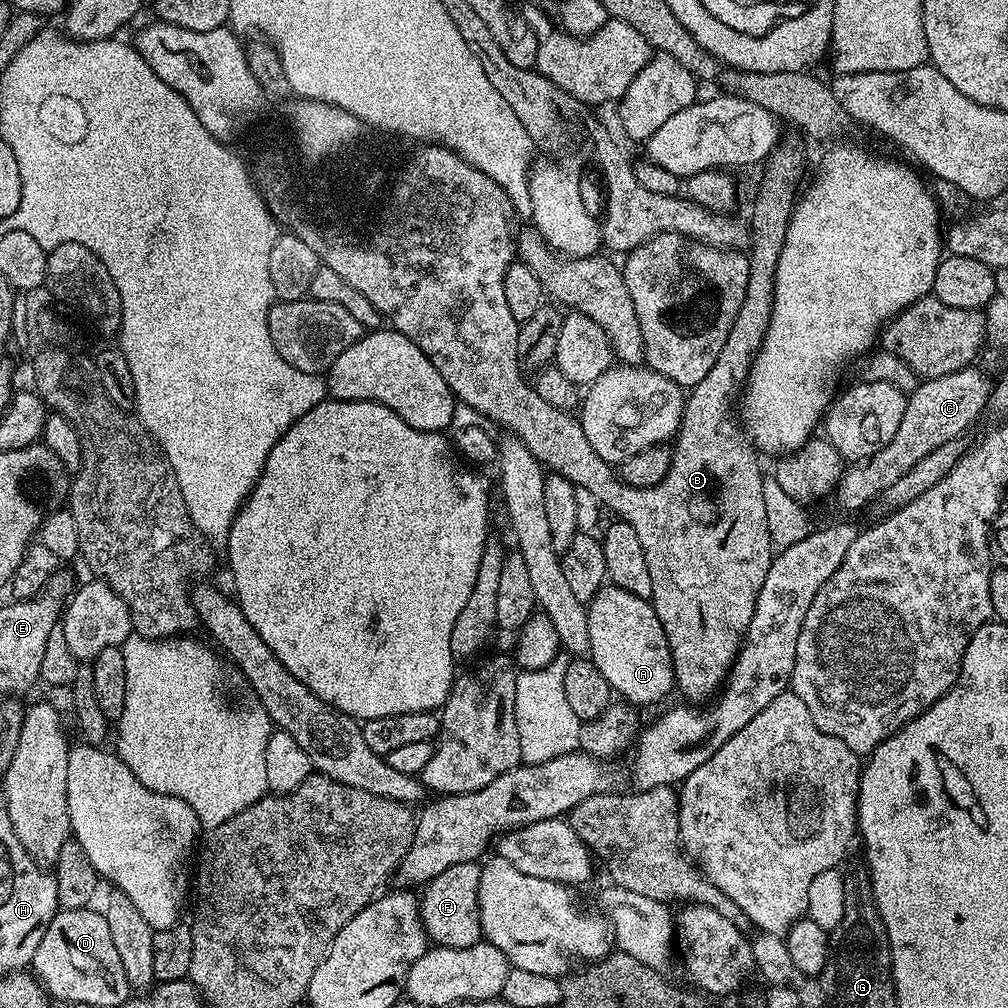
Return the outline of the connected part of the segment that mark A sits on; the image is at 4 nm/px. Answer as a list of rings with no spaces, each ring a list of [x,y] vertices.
[[[606,584],[587,603],[589,659],[618,695],[634,704],[654,704],[675,687],[672,655],[662,622],[651,601]]]

